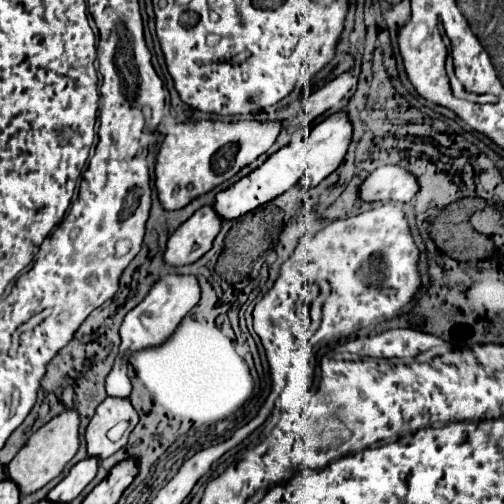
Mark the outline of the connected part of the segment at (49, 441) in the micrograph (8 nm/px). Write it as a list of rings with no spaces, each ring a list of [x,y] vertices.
[[[68,408],[28,438],[26,446],[14,456],[14,460],[8,466],[10,480],[18,484],[22,494],[32,494],[40,490],[42,486],[46,486],[52,478],[56,478],[64,470],[64,466],[74,458],[74,454],[80,448],[78,428],[80,428],[80,414],[74,408]]]

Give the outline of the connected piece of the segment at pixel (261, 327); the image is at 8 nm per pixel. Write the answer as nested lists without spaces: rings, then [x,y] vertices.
[[[384,204],[358,216],[336,220],[308,242],[300,242],[290,260],[284,262],[280,276],[270,288],[270,292],[254,308],[254,330],[266,348],[270,370],[280,370],[284,368],[284,364],[290,364],[292,360],[288,360],[288,356],[292,356],[294,350],[298,350],[312,338],[312,304],[320,304],[322,316],[328,316],[328,330],[338,330],[340,336],[350,336],[360,328],[396,316],[422,286],[418,260],[420,250],[412,238],[406,214],[394,204]]]

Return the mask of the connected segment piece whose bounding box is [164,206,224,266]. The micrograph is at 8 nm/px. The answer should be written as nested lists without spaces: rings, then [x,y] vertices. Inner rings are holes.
[[[202,206],[168,240],[164,260],[172,266],[196,262],[212,248],[212,242],[218,236],[222,222],[224,220],[218,216],[214,206]]]

